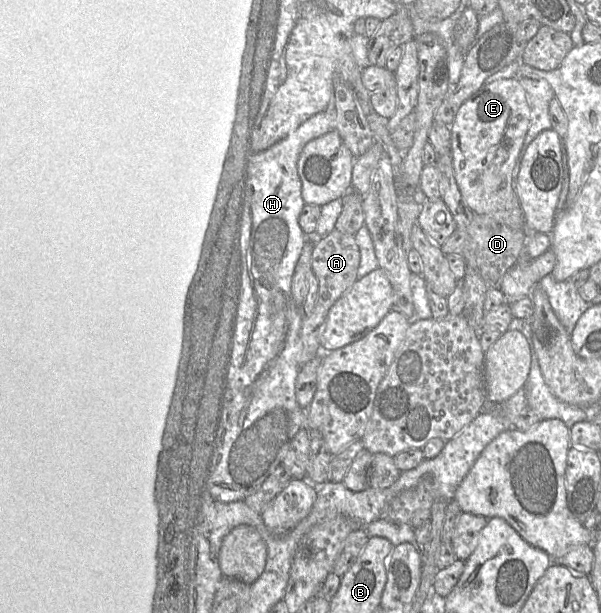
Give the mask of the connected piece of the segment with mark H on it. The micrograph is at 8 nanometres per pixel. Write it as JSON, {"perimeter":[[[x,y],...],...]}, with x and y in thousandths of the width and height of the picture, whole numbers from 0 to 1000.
{"perimeter":[[[531,183],[504,199],[491,214],[453,240],[428,250],[421,250],[413,264],[411,292],[408,303],[406,338],[401,370],[401,418],[403,418],[403,475],[399,483],[394,520],[389,538],[389,553],[383,592],[378,607],[378,625],[373,641],[366,693],[359,713],[359,734],[354,747],[346,801],[356,816],[383,821],[406,817],[406,814],[424,804],[439,785],[464,762],[483,731],[483,726],[502,698],[511,697],[511,669],[504,667],[493,653],[493,622],[498,608],[498,582],[502,573],[501,533],[506,515],[486,485],[486,454],[493,432],[499,421],[506,398],[512,385],[501,375],[496,359],[507,334],[501,320],[501,294],[494,281],[494,263],[504,240],[521,227],[554,212],[551,197],[541,183]]]}

